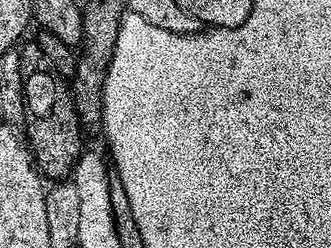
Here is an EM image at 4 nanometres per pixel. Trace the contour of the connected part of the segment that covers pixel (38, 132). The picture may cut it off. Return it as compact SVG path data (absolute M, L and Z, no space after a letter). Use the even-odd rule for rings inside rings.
M25 60L22 68L24 74L24 120L22 122L22 133L26 138L28 148L32 151L32 159L36 162L36 168L48 179L64 179L73 172L78 163L81 153L85 152L86 134L80 127L80 120L76 114L76 108L72 102L69 86L61 78L57 77L51 69L41 67L36 69L32 61Z

